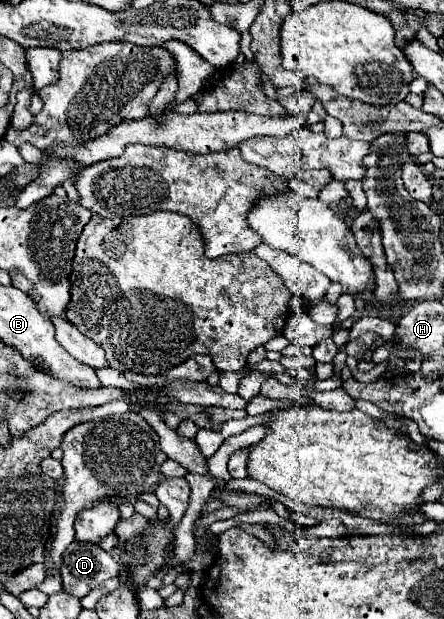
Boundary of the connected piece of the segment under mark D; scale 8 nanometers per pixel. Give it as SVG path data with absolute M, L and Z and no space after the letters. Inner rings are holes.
M74 541L62 559L64 563L60 575L64 581L64 591L78 599L88 595L102 581L118 575L118 563L98 545L82 545Z

